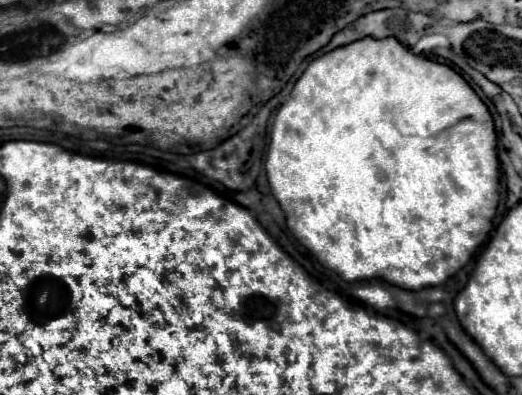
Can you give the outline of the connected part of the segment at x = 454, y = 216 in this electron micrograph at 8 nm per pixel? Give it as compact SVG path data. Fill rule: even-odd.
M373 37L363 41L371 41L371 43L355 41L351 45L337 47L311 61L309 67L299 77L299 81L295 83L289 101L285 101L279 107L273 119L269 153L265 161L269 187L285 213L285 223L293 233L293 237L305 249L309 249L319 259L321 265L333 269L345 281L359 281L359 279L385 275L387 283L393 283L391 277L397 275L397 287L401 289L417 291L423 287L441 285L449 277L453 277L461 267L467 265L467 261L473 257L475 251L479 250L491 231L491 219L499 203L499 191L497 191L499 159L497 159L497 137L495 137L493 117L485 107L485 103L469 87L469 83L451 67L411 53L395 37L383 39L385 43L377 43L377 39Z

